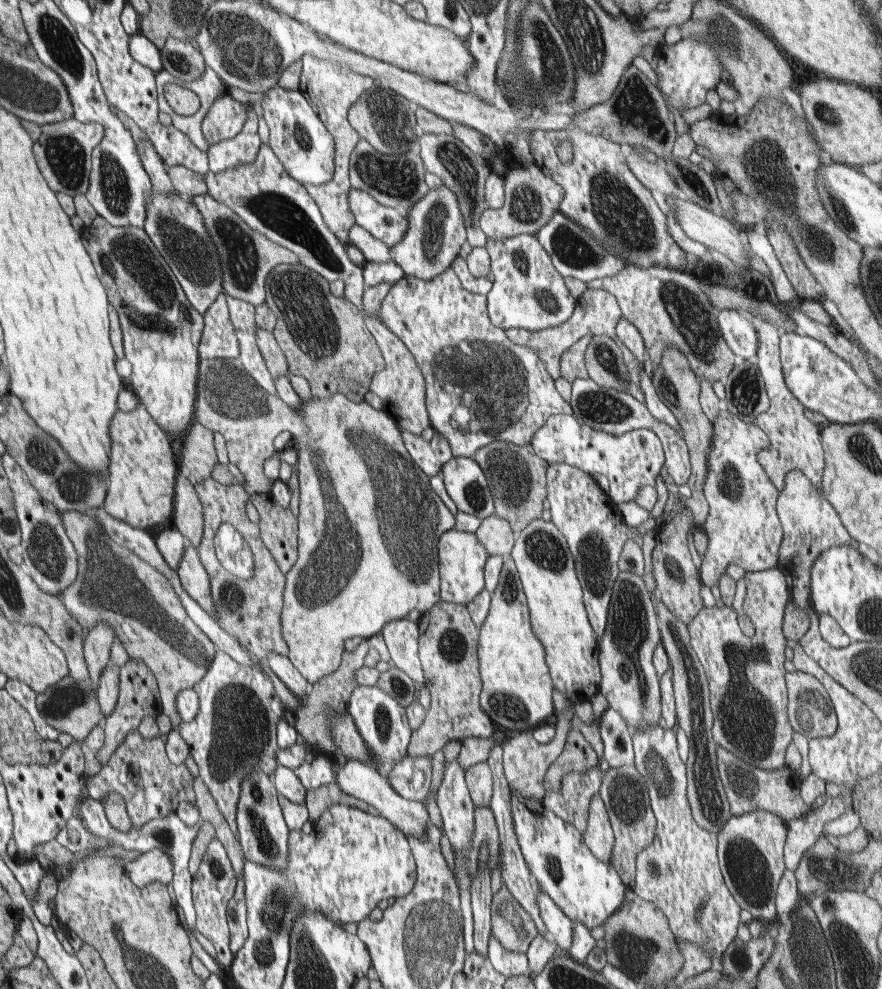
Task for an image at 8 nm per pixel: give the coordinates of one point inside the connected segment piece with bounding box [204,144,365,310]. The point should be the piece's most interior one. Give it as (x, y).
(270, 201)

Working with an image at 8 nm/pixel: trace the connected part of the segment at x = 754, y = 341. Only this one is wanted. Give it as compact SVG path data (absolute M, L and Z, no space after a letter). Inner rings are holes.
M732 308L717 312L721 335L740 360L756 362L759 338L756 327L746 314Z

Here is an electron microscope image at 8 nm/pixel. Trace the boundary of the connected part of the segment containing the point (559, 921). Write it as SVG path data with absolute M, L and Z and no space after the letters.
M536 889L536 900L539 902L541 917L548 934L561 953L568 952L572 946L573 920L570 920L542 889Z

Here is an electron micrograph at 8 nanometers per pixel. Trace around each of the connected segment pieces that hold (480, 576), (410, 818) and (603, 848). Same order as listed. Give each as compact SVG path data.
M452 528L439 537L440 602L468 605L485 588L484 566L489 554L475 533Z
M347 760L345 764L335 763L335 783L342 792L347 792L354 798L359 798L368 806L374 807L380 816L388 819L396 828L400 829L406 836L412 835L420 840L424 840L427 824L430 823L426 806L420 801L411 801L402 798L392 785L388 782L386 776L381 775L372 764L357 760Z
M594 794L590 801L587 829L582 832L582 836L596 858L605 863L611 862L615 834L600 794Z

